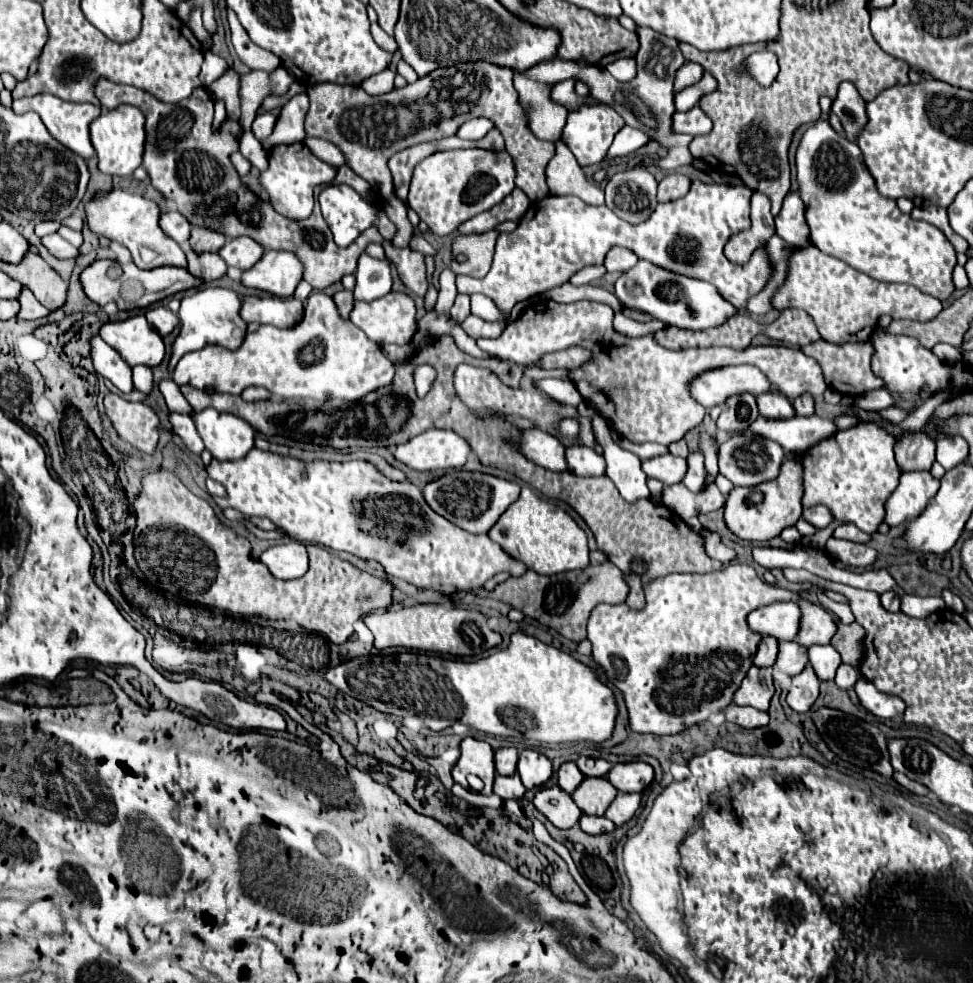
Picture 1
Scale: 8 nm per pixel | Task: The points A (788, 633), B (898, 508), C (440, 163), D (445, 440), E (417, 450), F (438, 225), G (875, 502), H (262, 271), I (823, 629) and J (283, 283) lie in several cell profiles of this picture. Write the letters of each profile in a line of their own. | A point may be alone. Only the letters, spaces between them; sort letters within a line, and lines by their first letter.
A
B
C F
D E
G
H J
I

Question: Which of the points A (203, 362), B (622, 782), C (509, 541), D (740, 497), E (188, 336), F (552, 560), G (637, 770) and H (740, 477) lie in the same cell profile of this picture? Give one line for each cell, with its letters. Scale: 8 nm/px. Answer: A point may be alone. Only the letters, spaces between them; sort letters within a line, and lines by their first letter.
A
B G
C F
D
E
H

